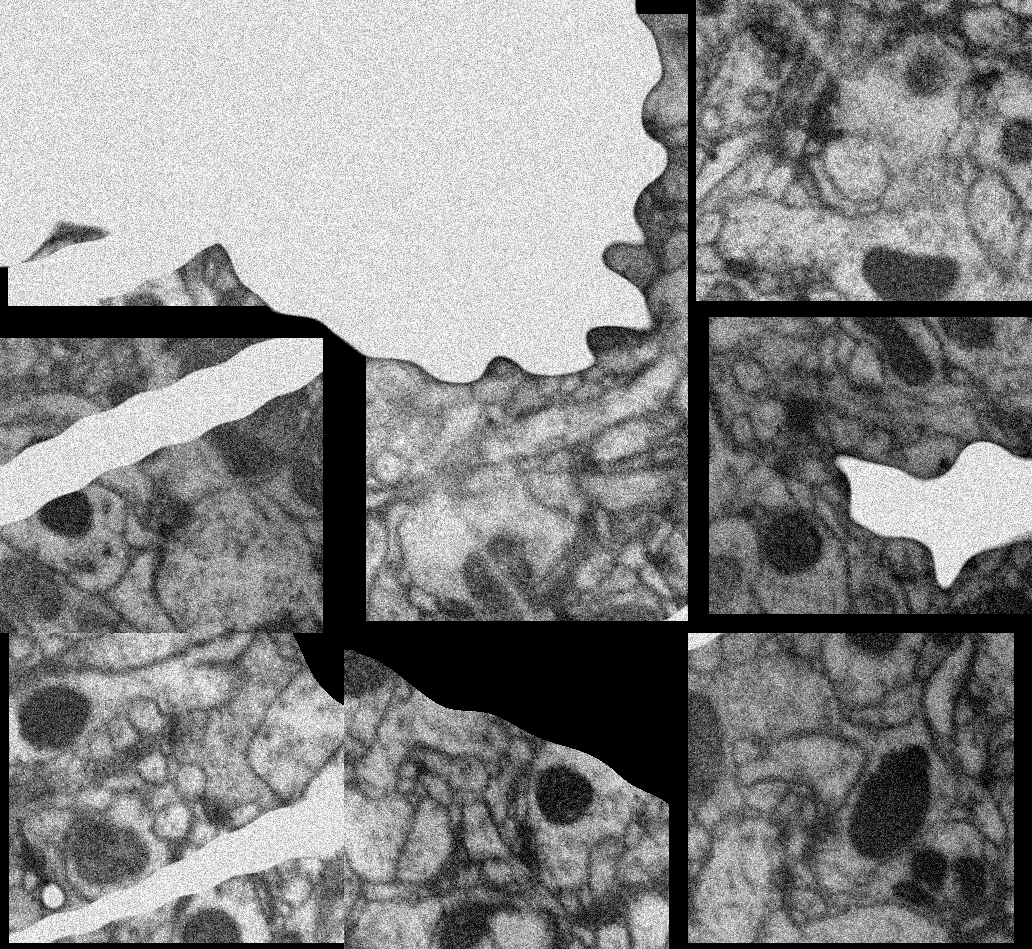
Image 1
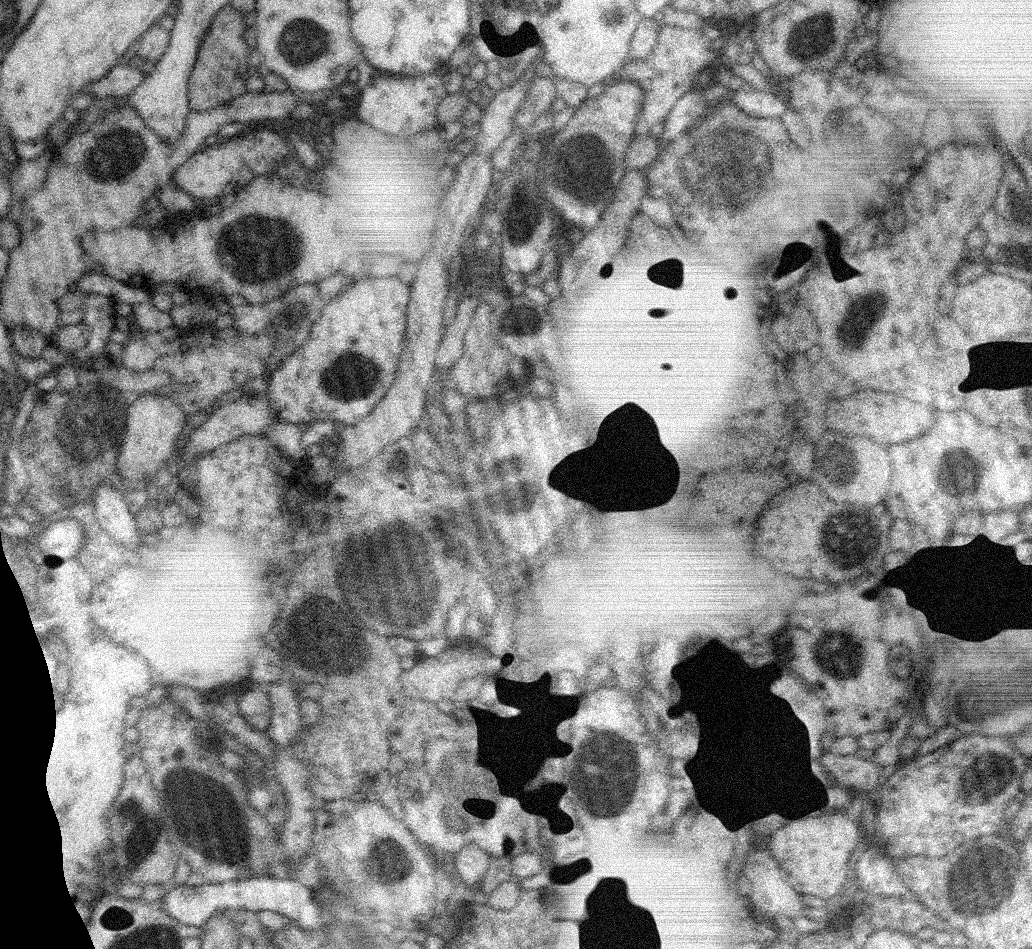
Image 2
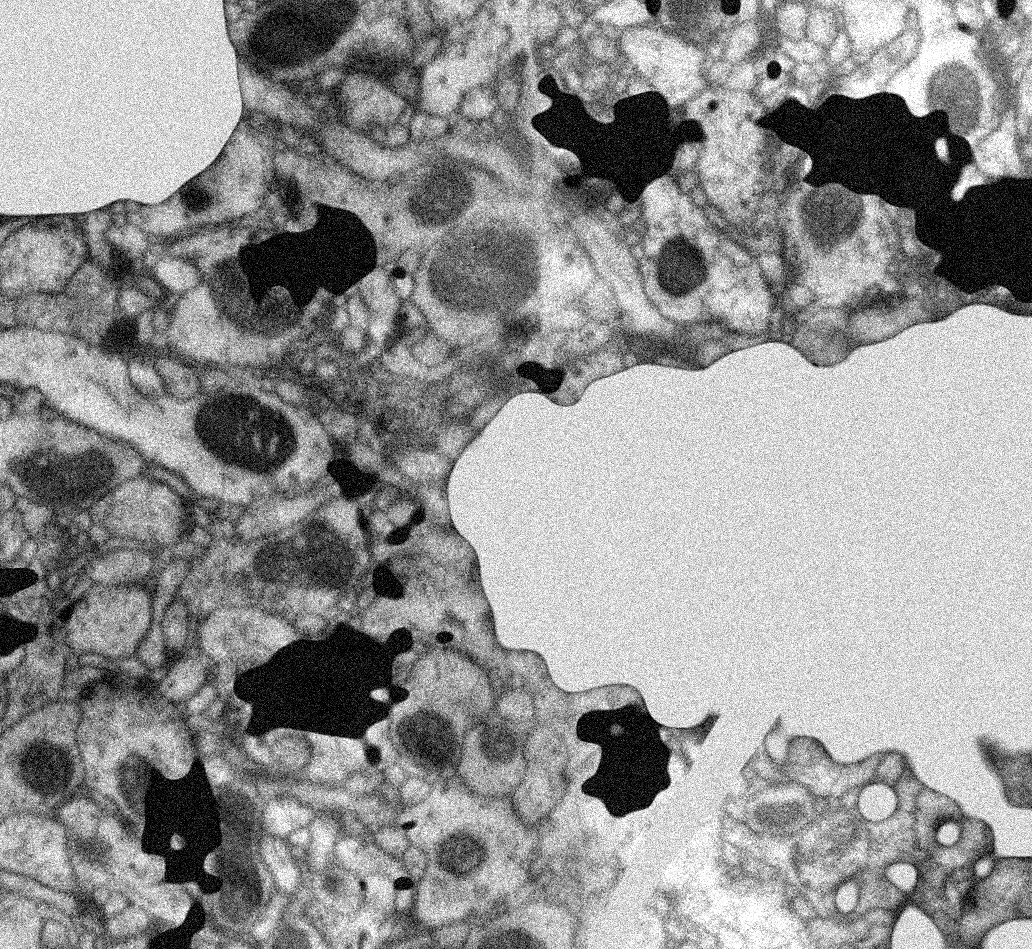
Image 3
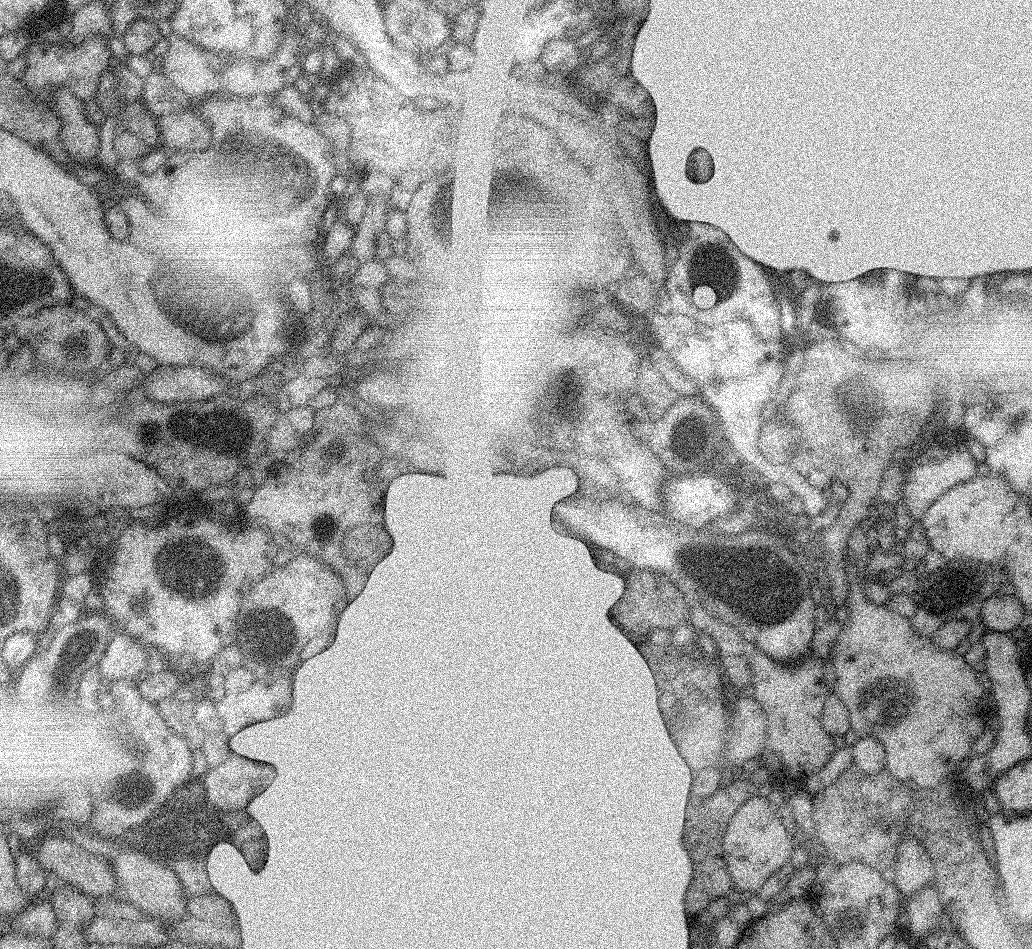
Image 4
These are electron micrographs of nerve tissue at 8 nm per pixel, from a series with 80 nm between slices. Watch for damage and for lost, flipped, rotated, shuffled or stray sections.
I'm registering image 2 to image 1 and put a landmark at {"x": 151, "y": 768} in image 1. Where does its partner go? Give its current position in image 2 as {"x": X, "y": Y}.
{"x": 528, "y": 857}

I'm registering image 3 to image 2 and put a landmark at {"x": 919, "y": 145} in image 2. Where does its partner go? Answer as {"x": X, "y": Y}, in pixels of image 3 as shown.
{"x": 815, "y": 910}

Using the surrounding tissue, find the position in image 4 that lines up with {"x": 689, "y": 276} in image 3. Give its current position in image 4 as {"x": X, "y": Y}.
{"x": 721, "y": 291}

